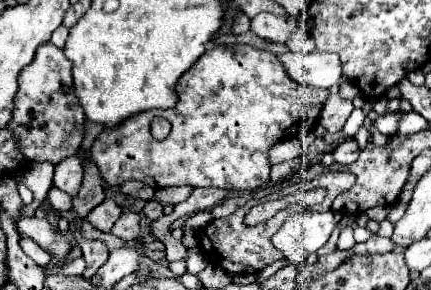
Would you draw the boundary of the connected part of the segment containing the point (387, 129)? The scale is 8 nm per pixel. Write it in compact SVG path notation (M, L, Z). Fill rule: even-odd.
M395 113L395 115L383 115L383 117L379 117L375 123L377 123L377 127L379 127L379 131L381 131L383 135L391 137L391 135L395 135L395 131L399 129L399 115L397 115L397 113Z

